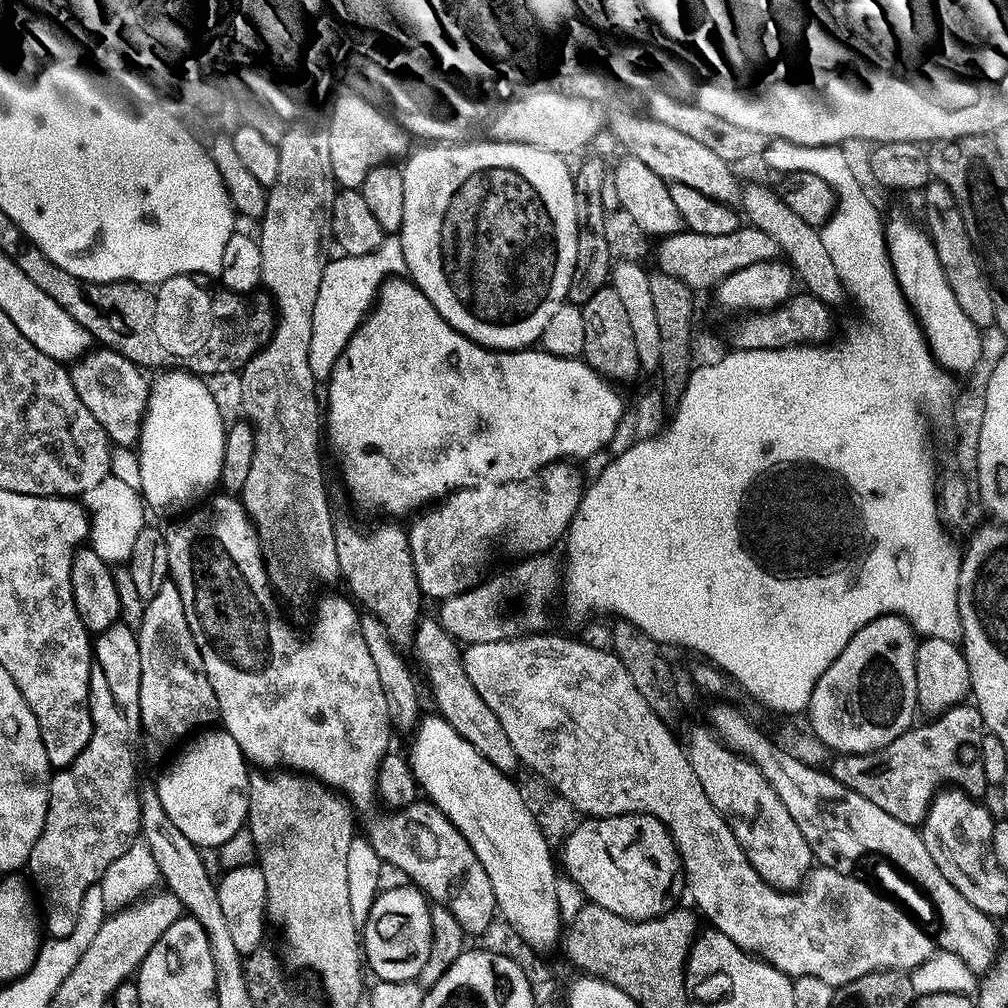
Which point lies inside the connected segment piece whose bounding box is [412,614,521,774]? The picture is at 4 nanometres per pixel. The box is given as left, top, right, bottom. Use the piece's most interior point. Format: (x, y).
(461, 706)

